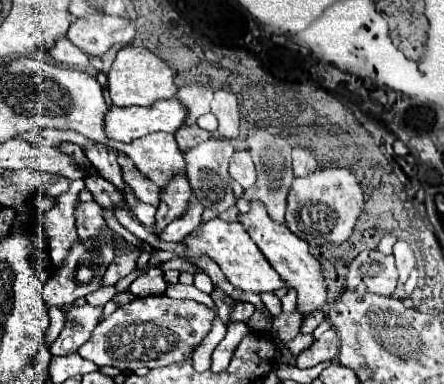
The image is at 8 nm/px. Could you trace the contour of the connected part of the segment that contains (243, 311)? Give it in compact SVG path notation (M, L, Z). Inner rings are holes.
M239 301L239 303L233 307L233 311L231 311L231 321L243 321L243 323L247 323L247 321L251 319L253 311L255 311L255 307L253 307L251 303Z

